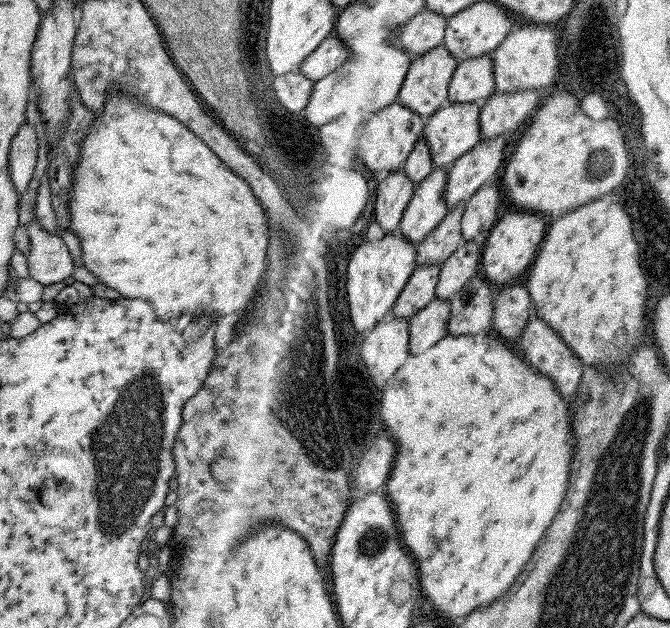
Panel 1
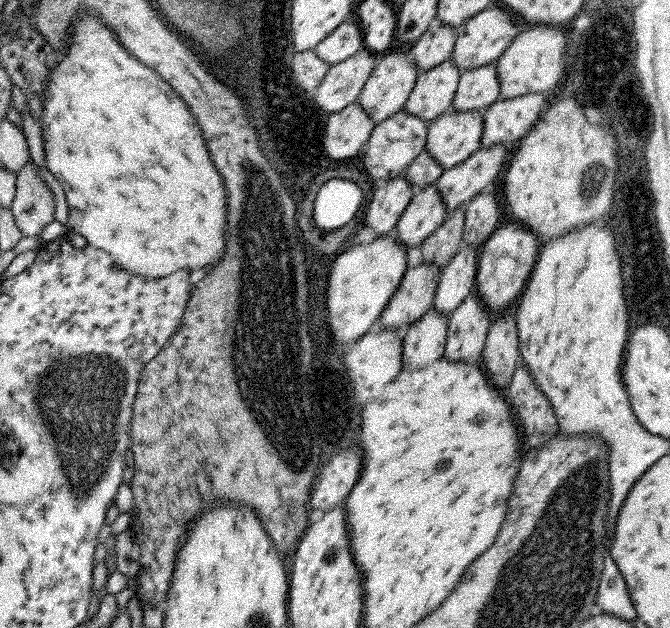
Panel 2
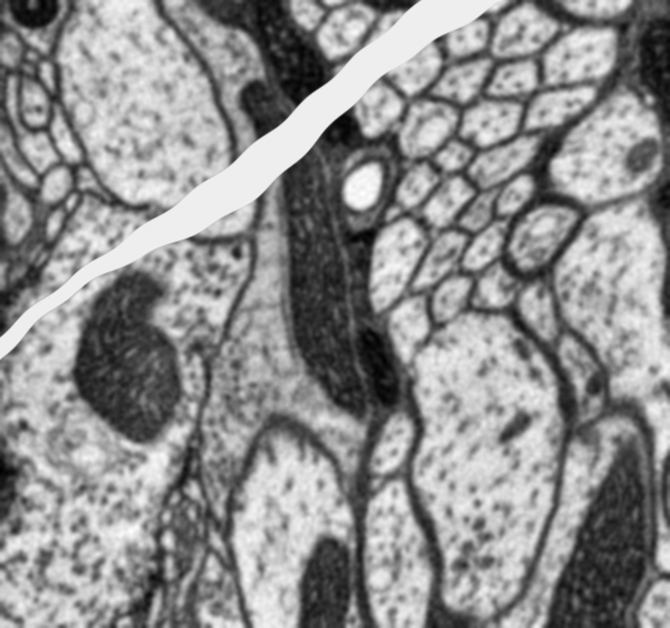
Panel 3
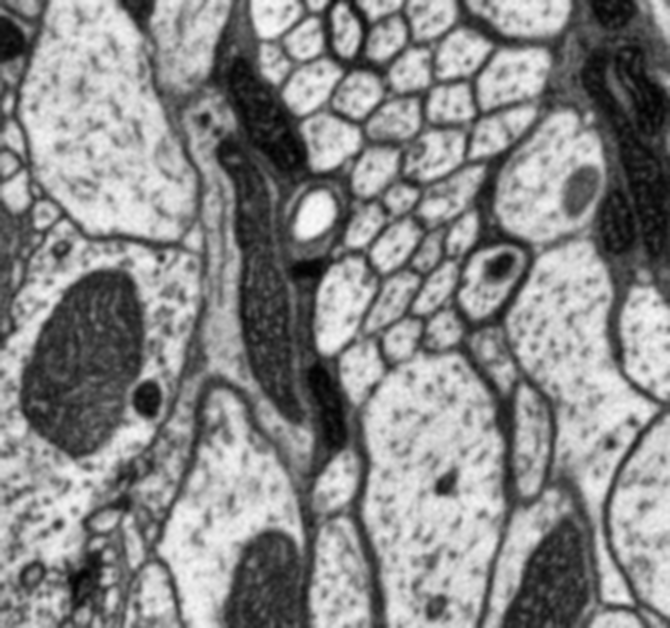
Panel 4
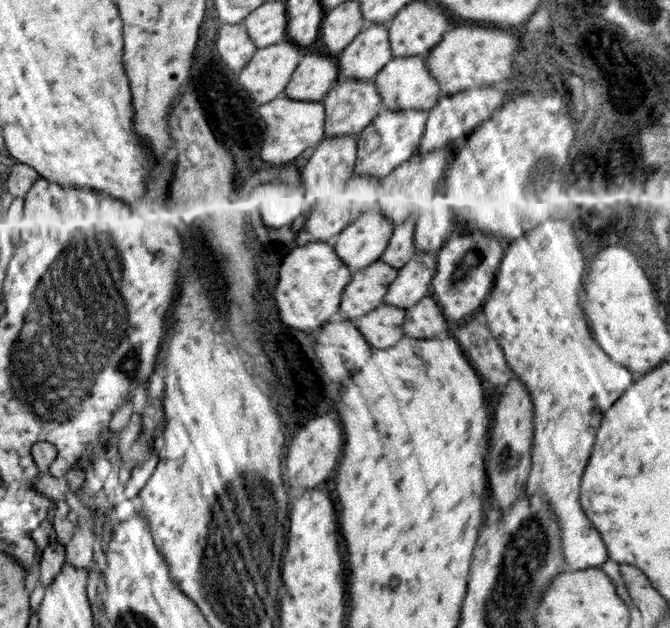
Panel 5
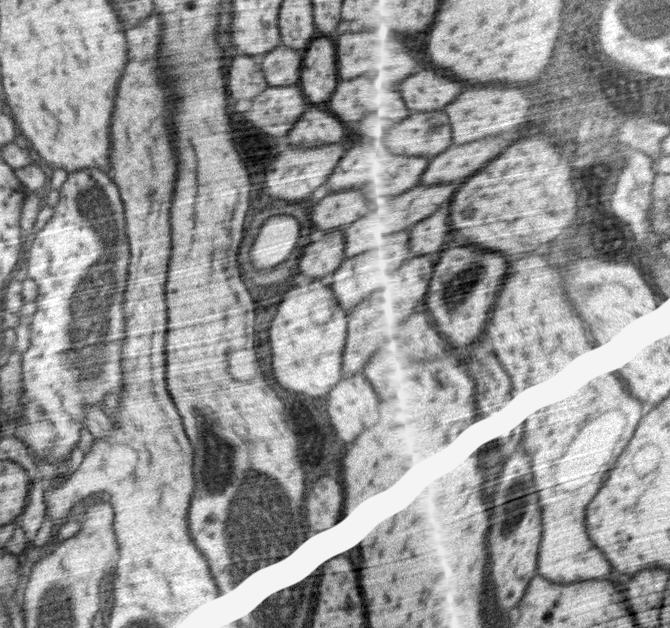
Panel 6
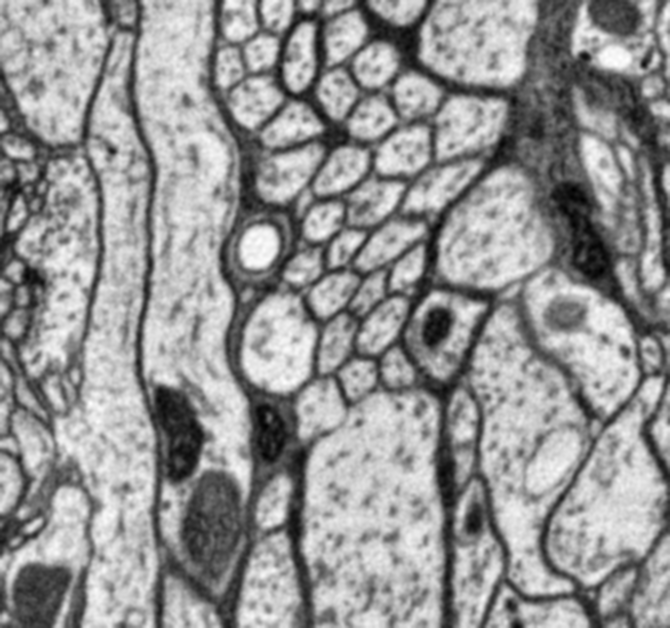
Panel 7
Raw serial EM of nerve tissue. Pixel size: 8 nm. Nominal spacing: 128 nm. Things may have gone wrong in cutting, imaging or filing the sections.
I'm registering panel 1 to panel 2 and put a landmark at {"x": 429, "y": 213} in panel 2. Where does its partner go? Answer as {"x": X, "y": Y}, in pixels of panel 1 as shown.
{"x": 423, "y": 227}

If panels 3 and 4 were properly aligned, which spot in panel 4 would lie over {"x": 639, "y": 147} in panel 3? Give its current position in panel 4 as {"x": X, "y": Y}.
{"x": 585, "y": 164}

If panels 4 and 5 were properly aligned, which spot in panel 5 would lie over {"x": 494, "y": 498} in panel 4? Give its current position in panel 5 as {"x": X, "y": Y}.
{"x": 481, "y": 472}

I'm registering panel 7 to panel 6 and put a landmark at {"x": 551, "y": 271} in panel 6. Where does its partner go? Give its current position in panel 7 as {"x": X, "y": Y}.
{"x": 537, "y": 299}

